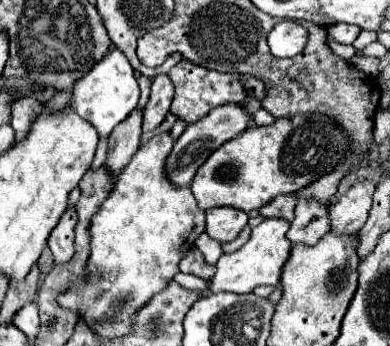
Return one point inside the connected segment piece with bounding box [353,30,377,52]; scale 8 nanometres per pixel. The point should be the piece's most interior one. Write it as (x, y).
(365, 38)

